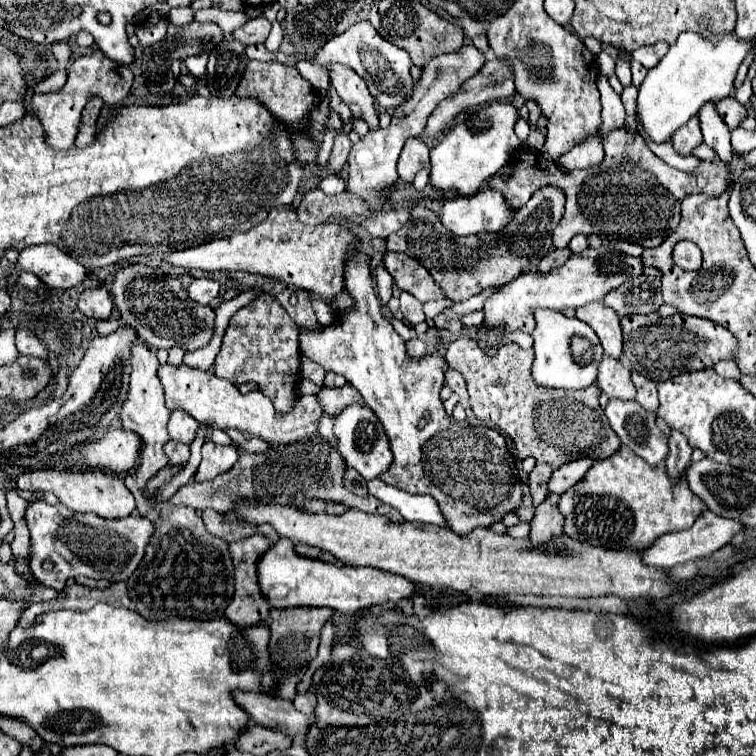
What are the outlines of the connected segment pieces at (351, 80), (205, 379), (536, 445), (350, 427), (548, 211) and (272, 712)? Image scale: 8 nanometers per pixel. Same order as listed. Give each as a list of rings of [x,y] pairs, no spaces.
[[[330,65],[330,75],[332,75],[332,87],[350,107],[352,115],[356,119],[364,119],[370,129],[378,129],[380,127],[378,109],[364,79],[344,65]]]
[[[166,363],[158,369],[158,377],[166,393],[166,407],[170,411],[182,409],[190,413],[198,423],[206,423],[222,431],[238,429],[254,437],[260,437],[266,443],[276,443],[276,445],[290,445],[290,443],[312,439],[314,435],[318,435],[320,405],[314,395],[300,397],[296,401],[296,407],[292,407],[286,413],[280,413],[274,409],[272,401],[262,391],[252,391],[242,395],[234,383],[230,383],[228,379],[216,377],[212,371],[190,369],[186,365],[172,367]]]
[[[460,335],[448,345],[446,361],[448,367],[458,369],[464,375],[474,415],[508,435],[522,459],[534,457],[536,463],[548,463],[558,469],[580,457],[606,459],[618,451],[620,439],[610,429],[608,419],[598,405],[600,389],[590,385],[584,391],[566,391],[536,385],[530,375],[534,361],[532,349],[524,351],[516,343],[508,343],[498,349],[498,355],[490,357],[474,339]]]
[[[350,405],[344,409],[334,423],[334,433],[338,437],[338,449],[346,459],[346,465],[354,467],[366,481],[372,481],[384,473],[392,463],[392,451],[388,445],[388,435],[384,433],[384,427],[380,425],[376,413],[368,409],[366,405]]]
[[[548,185],[544,189],[538,189],[530,197],[530,201],[514,213],[512,221],[498,235],[480,233],[466,237],[456,237],[454,233],[448,233],[448,229],[444,229],[436,211],[440,207],[440,201],[420,201],[410,209],[408,225],[386,239],[386,247],[388,251],[406,253],[408,257],[420,261],[420,265],[424,265],[434,281],[444,289],[444,295],[448,299],[470,299],[484,289],[506,285],[522,271],[538,267],[540,259],[546,257],[552,247],[552,229],[564,215],[564,201],[564,193],[560,193],[560,189],[556,189],[554,185]]]
[[[238,693],[234,695],[236,703],[244,707],[246,713],[258,723],[268,729],[276,729],[280,733],[288,733],[290,737],[306,739],[310,729],[310,719],[296,711],[292,701],[288,699],[272,699],[258,693]]]

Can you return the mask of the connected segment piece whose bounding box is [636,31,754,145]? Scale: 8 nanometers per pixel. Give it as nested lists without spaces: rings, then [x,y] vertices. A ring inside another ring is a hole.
[[[682,33],[674,45],[670,45],[664,59],[652,67],[638,89],[636,113],[640,117],[644,133],[654,143],[666,143],[674,137],[676,129],[694,117],[706,101],[718,101],[730,95],[736,71],[750,51],[754,41],[740,41],[736,35],[720,35],[712,41],[700,41],[696,33]]]

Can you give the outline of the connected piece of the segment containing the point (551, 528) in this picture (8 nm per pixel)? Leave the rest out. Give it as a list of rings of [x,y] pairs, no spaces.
[[[542,501],[536,507],[534,519],[530,521],[530,541],[532,545],[548,545],[548,541],[556,539],[562,535],[562,525],[564,517],[558,513],[558,507],[552,505],[550,501]]]

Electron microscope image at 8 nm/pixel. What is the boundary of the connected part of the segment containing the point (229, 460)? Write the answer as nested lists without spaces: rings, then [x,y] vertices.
[[[206,441],[202,445],[202,463],[194,475],[196,481],[210,481],[220,473],[226,473],[238,461],[238,447],[236,445],[216,445]]]

